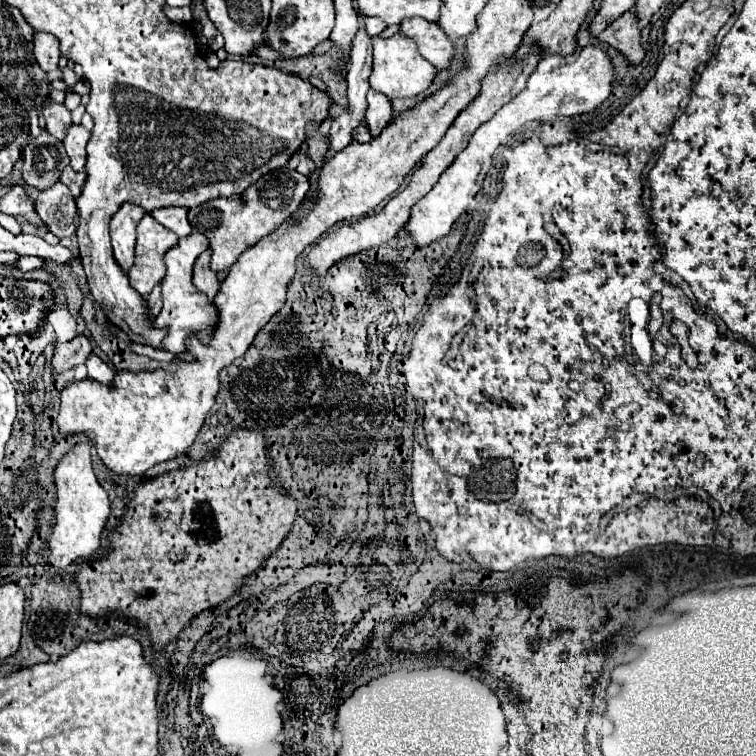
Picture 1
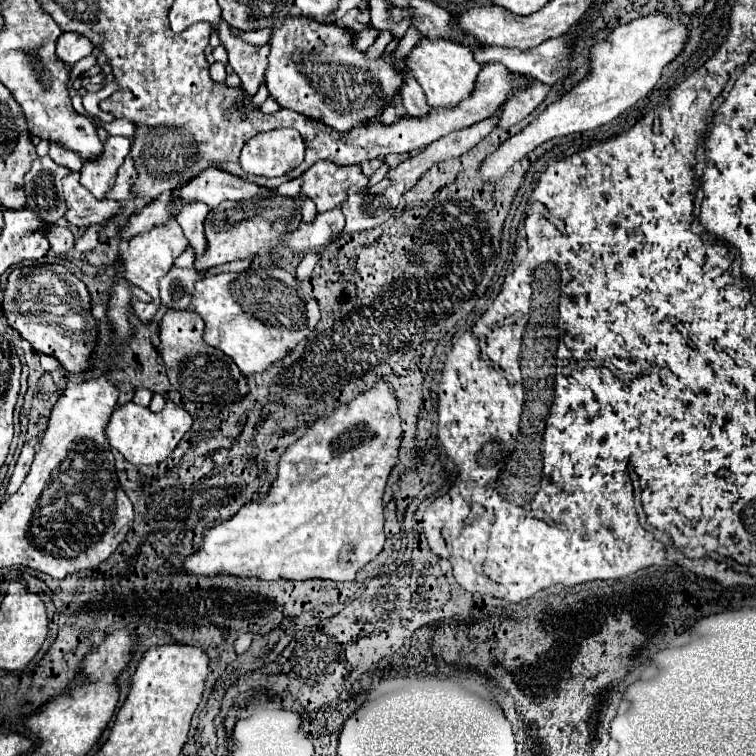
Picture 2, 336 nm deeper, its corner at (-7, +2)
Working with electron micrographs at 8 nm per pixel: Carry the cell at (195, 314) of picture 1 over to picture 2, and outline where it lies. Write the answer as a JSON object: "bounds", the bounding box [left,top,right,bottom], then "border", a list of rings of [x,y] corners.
{"bounds":[191,268,321,376],"border":[[[255,268],[253,276],[251,272],[241,272],[241,274],[219,274],[211,278],[201,278],[195,282],[195,290],[191,294],[191,308],[205,322],[203,340],[209,346],[227,354],[245,376],[263,372],[269,364],[283,358],[287,350],[291,350],[299,340],[303,340],[311,332],[311,328],[321,320],[317,302],[303,294],[293,274],[279,268]]]}

